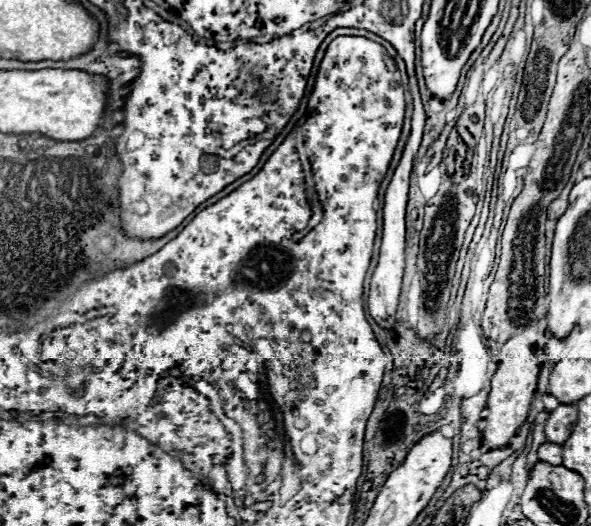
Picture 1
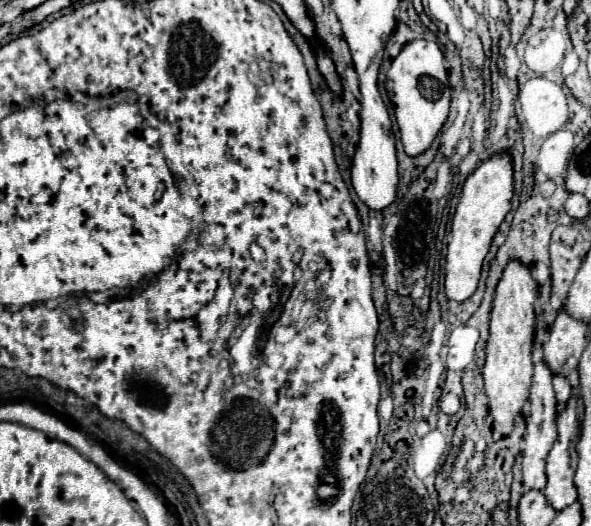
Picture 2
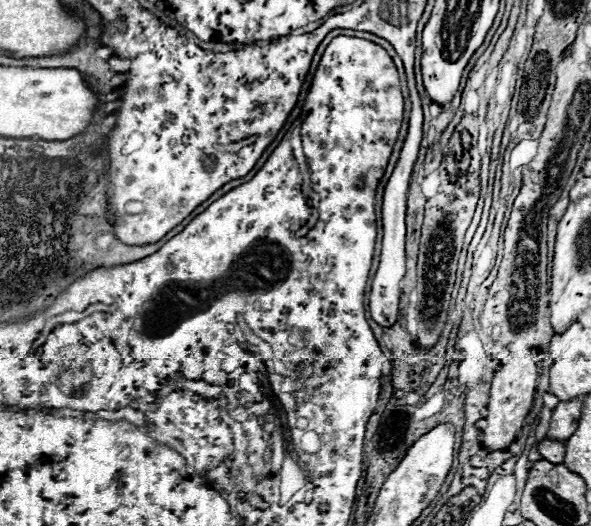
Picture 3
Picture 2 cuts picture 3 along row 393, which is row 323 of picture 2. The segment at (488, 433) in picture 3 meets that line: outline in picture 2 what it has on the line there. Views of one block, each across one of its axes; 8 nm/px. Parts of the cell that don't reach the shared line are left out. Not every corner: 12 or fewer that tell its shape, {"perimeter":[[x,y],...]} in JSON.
{"perimeter":[[510,260],[496,286],[484,386],[510,436],[532,386],[536,280]]}

